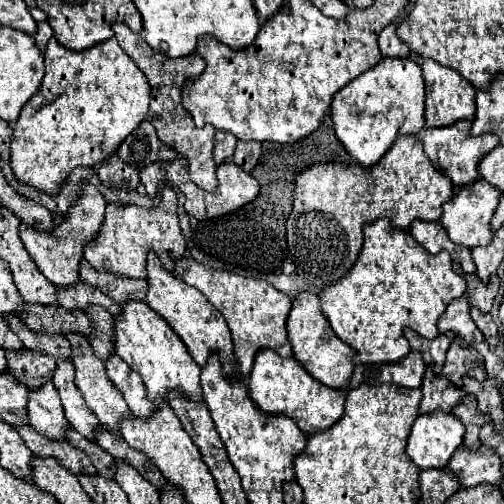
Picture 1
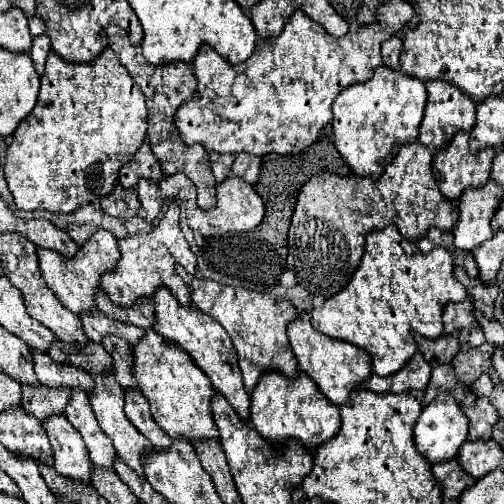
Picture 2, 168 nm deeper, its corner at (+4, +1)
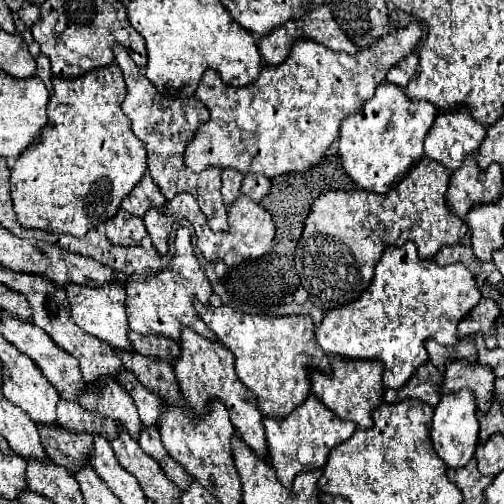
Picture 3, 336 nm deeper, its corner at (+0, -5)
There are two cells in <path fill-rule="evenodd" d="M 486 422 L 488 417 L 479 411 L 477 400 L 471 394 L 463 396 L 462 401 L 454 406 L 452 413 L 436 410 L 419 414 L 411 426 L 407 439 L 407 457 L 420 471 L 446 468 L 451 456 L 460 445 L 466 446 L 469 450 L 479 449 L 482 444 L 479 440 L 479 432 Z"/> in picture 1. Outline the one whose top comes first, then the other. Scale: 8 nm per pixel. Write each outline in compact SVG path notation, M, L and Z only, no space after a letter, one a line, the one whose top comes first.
M474 395L463 396L462 401L454 406L452 414L458 417L465 426L462 445L469 450L479 449L482 444L479 440L479 432L482 426L488 422L488 417L479 411Z
M436 410L431 413L419 414L411 426L407 439L407 457L420 471L446 468L453 453L462 445L464 433L465 426L452 413Z

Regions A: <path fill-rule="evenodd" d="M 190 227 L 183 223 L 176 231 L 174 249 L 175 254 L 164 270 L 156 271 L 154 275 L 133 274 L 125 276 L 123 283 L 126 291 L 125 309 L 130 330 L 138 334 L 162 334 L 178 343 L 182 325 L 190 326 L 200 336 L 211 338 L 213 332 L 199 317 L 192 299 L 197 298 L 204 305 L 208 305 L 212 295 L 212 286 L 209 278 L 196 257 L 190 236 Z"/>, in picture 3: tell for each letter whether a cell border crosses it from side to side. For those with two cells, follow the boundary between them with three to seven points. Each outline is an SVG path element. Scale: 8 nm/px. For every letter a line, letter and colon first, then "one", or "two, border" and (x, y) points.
A: one

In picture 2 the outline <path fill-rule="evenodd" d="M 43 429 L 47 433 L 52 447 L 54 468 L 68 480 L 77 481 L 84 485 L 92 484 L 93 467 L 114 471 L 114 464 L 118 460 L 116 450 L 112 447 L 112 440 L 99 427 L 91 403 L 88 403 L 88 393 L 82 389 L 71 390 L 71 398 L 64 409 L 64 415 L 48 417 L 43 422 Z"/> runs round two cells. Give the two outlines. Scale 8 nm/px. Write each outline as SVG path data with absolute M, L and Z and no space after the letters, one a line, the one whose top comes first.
M79 388L72 389L71 398L64 409L64 417L67 417L83 438L91 463L98 468L114 471L118 456L112 447L112 440L108 439L99 427L91 403L88 403L88 393Z
M48 417L43 422L43 429L50 440L55 471L68 480L92 484L94 464L89 459L87 445L67 417Z

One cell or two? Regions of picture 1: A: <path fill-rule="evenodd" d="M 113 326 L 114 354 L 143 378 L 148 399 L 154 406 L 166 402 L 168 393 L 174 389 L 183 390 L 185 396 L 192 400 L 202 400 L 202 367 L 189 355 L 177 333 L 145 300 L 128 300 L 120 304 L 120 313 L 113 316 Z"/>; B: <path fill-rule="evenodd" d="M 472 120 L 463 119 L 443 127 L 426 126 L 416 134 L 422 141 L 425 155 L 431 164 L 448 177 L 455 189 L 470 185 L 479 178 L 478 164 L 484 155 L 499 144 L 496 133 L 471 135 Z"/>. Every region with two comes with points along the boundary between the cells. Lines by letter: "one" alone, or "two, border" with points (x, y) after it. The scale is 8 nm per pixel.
A: one
B: one

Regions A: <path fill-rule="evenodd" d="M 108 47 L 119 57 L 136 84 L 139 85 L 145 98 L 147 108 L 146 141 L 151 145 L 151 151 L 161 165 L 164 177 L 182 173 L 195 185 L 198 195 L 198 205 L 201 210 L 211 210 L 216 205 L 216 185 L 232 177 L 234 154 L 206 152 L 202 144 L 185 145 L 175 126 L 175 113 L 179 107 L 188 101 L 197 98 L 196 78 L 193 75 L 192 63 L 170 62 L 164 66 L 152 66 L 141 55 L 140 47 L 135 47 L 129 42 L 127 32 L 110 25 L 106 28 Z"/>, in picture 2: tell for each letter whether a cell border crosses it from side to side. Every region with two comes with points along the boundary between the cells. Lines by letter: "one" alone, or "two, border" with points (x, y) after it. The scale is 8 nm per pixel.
A: two, border (209, 153), (208, 162), (216, 184)

